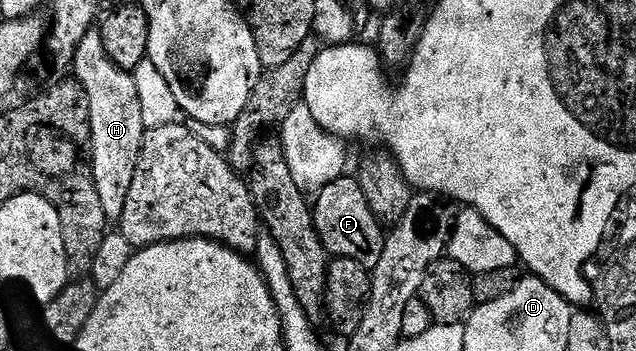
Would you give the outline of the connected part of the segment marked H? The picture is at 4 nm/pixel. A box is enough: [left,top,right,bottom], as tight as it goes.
[70,30,145,222]

